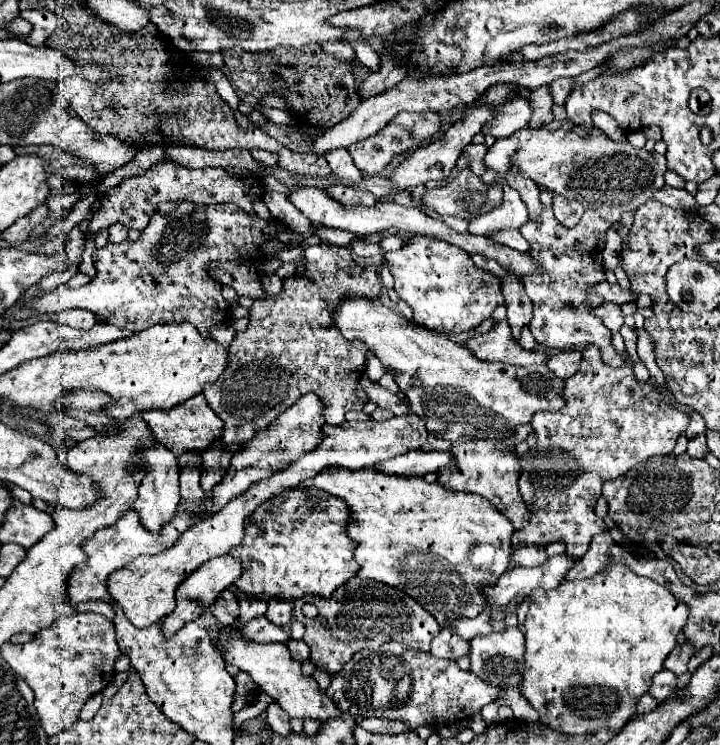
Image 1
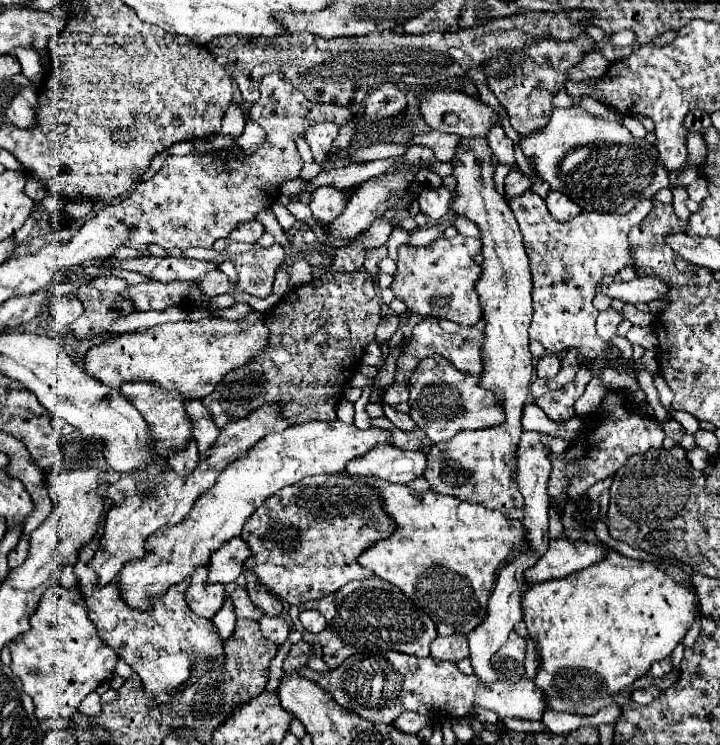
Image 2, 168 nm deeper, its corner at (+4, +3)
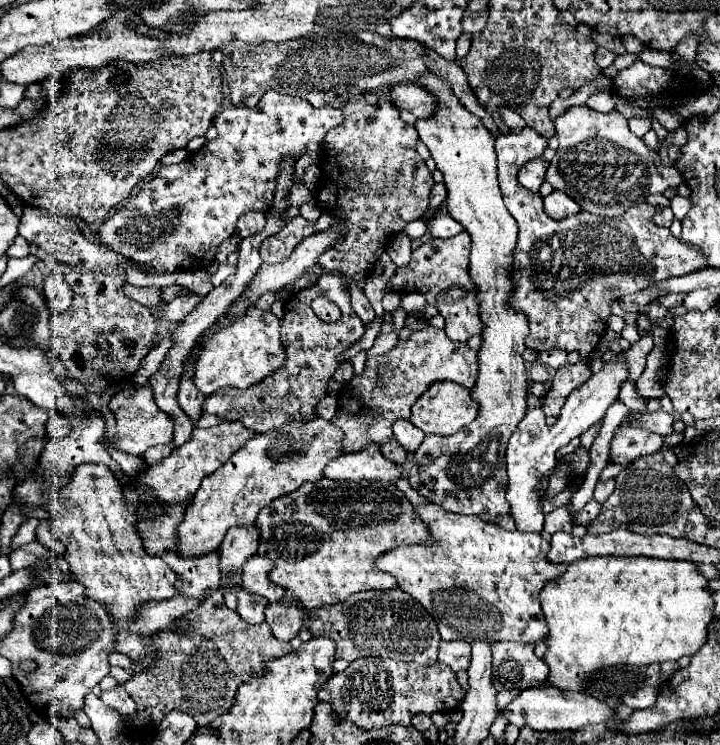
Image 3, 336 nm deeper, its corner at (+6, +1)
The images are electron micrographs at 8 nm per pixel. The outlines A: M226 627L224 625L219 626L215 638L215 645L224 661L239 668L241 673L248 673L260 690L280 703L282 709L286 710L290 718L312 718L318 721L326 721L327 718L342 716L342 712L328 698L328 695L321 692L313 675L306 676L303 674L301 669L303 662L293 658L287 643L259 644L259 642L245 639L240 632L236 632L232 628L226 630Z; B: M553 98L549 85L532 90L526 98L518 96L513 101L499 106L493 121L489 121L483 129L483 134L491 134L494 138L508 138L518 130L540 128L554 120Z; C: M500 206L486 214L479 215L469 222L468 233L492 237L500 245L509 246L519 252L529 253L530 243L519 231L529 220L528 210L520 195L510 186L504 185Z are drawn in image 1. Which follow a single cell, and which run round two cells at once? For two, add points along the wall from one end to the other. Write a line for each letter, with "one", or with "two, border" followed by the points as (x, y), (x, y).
A: one
B: two, border (528, 98), (532, 107), (532, 117), (529, 120), (529, 126)
C: two, border (518, 229), (499, 229), (490, 236)

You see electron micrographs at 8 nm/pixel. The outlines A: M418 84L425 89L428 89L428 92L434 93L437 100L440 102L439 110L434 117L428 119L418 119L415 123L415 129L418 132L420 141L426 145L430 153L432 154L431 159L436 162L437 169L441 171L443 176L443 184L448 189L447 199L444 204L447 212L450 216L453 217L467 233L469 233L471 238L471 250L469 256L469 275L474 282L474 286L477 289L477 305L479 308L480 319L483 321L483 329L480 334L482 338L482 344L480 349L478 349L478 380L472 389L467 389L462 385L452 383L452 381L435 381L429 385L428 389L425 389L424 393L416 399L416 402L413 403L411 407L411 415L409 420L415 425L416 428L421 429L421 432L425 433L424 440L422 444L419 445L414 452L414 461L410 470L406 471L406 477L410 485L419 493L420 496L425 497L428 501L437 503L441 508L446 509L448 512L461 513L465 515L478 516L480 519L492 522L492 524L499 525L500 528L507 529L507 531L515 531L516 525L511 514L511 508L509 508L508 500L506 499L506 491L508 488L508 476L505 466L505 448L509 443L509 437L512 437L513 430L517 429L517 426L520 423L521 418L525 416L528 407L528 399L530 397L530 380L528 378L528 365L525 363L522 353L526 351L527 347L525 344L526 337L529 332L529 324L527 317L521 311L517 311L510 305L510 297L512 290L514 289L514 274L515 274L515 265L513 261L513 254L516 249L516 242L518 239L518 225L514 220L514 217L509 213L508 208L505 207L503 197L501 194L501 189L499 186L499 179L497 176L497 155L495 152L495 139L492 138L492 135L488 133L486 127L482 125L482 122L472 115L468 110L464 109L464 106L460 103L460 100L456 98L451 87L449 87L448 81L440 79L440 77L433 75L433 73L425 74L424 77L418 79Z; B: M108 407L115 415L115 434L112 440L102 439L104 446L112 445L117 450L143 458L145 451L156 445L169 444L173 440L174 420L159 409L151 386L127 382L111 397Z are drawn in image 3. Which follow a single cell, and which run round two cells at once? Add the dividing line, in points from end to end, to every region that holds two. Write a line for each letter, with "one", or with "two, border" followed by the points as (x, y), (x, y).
A: two, border (470, 390), (469, 394), (479, 405), (475, 418), (454, 434), (425, 435)
B: one

